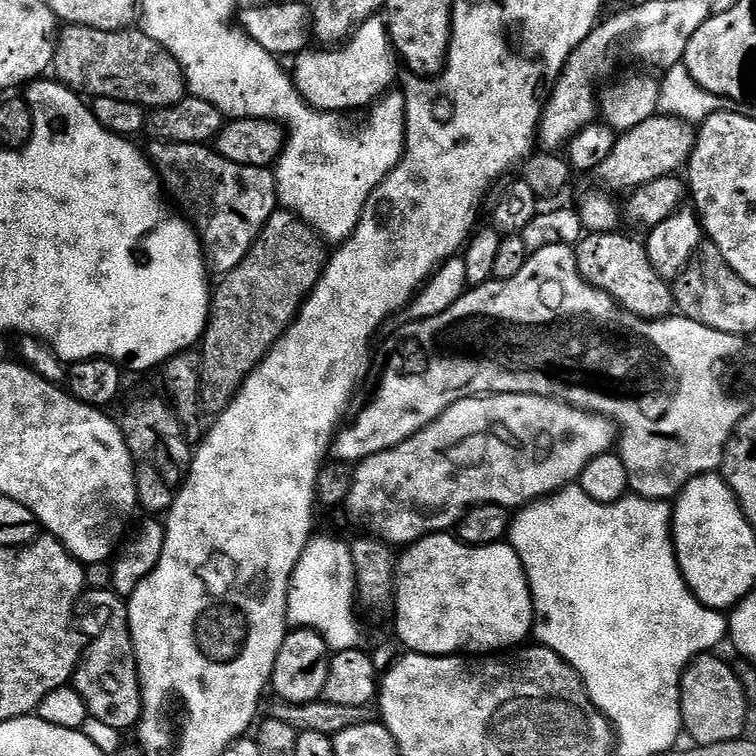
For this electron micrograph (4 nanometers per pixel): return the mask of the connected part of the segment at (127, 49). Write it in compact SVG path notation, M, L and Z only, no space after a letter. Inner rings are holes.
M81 24L61 27L50 67L55 79L85 97L122 98L122 102L134 102L145 110L179 104L186 96L186 81L180 63L144 31L132 31L107 32Z

